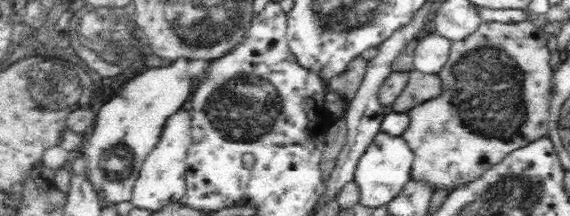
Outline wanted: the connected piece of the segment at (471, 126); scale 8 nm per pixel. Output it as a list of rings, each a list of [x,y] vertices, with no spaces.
[[[525,20],[521,23],[483,23],[473,30],[467,37],[461,38],[457,41],[450,43],[450,50],[445,65],[437,71],[436,76],[439,82],[439,93],[427,101],[422,101],[420,104],[414,105],[411,109],[406,110],[406,116],[408,117],[407,125],[403,132],[401,132],[400,138],[409,146],[412,151],[412,160],[409,170],[409,179],[415,181],[418,184],[428,184],[431,195],[437,195],[441,191],[445,191],[447,195],[457,191],[458,188],[463,185],[472,184],[473,181],[480,180],[481,177],[490,171],[495,165],[500,164],[501,161],[513,153],[516,149],[533,143],[536,139],[545,136],[549,128],[550,118],[550,100],[551,94],[551,78],[553,71],[549,66],[550,52],[547,49],[547,39],[549,34],[544,30],[544,27],[535,25],[533,21]]]

